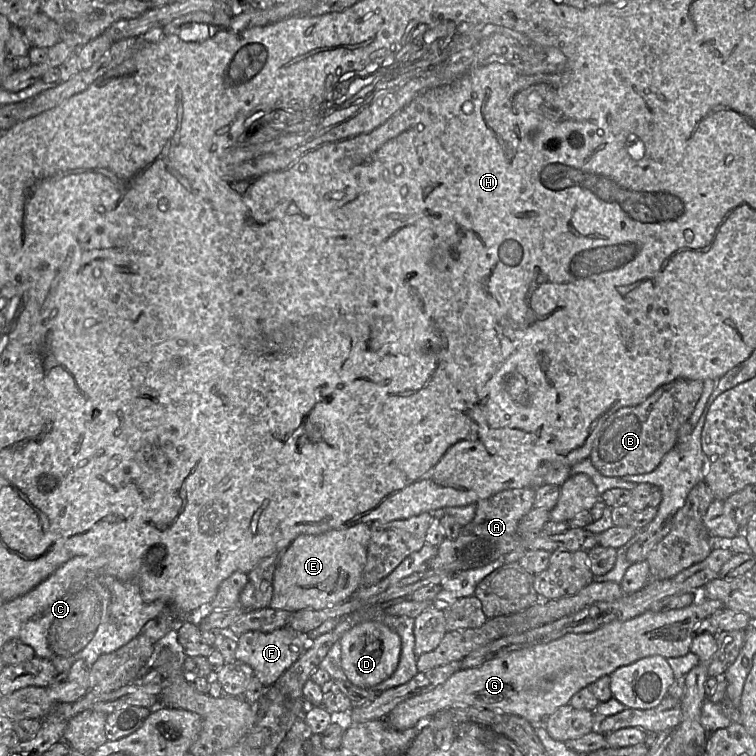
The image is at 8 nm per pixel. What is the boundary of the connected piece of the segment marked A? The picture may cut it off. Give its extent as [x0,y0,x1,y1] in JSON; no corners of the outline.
[427,487,599,572]

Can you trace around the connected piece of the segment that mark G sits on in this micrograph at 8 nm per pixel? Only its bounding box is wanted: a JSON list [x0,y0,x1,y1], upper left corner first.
[385,595,724,730]

